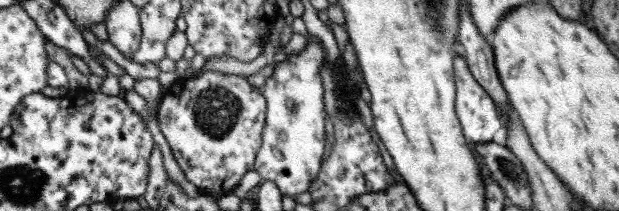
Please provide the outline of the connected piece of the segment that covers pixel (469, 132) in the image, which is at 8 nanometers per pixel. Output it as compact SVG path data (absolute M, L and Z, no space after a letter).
M465 57L454 58L454 77L457 85L455 104L464 135L471 144L490 143L498 139L502 131L502 121L495 103L472 77Z

